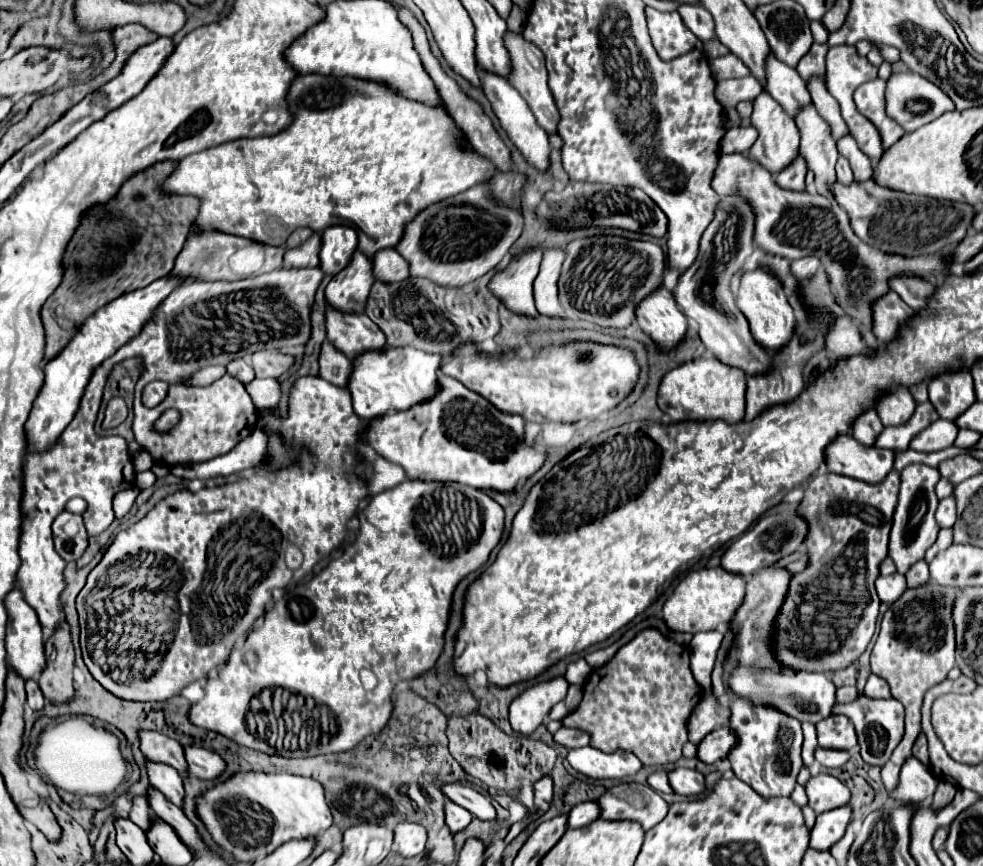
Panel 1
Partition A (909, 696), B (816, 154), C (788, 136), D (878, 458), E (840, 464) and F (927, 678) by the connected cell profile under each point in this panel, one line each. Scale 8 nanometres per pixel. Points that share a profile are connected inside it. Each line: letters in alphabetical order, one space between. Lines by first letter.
A F
B
C
D E

